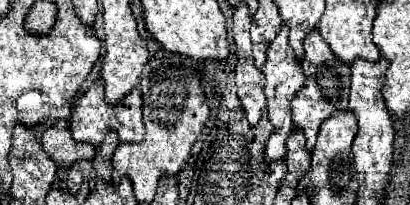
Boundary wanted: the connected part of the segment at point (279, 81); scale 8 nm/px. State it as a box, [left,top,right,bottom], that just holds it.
[263,25,305,161]

